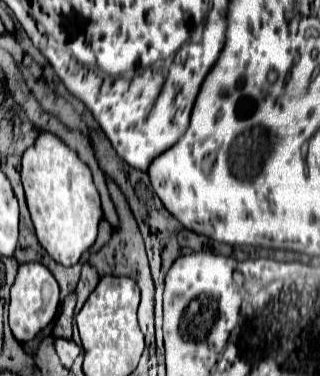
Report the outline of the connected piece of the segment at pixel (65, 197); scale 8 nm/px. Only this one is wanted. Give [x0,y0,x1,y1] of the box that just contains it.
[21,132,103,266]

